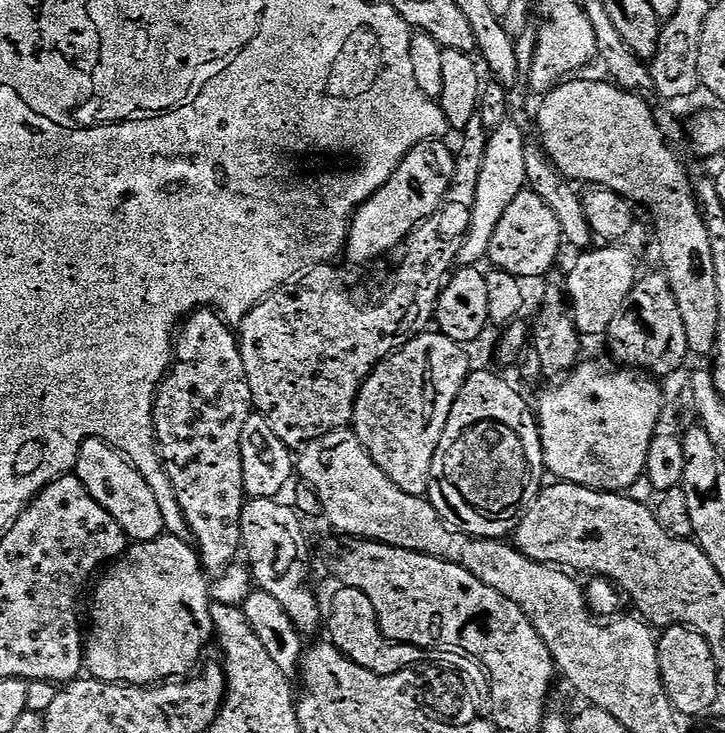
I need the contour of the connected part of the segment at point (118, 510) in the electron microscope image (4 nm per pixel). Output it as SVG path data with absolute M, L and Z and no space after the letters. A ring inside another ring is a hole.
M87 437L80 445L74 472L87 486L91 497L114 517L131 541L144 543L156 540L165 533L162 512L149 483L142 478L135 465L107 441L101 437Z

